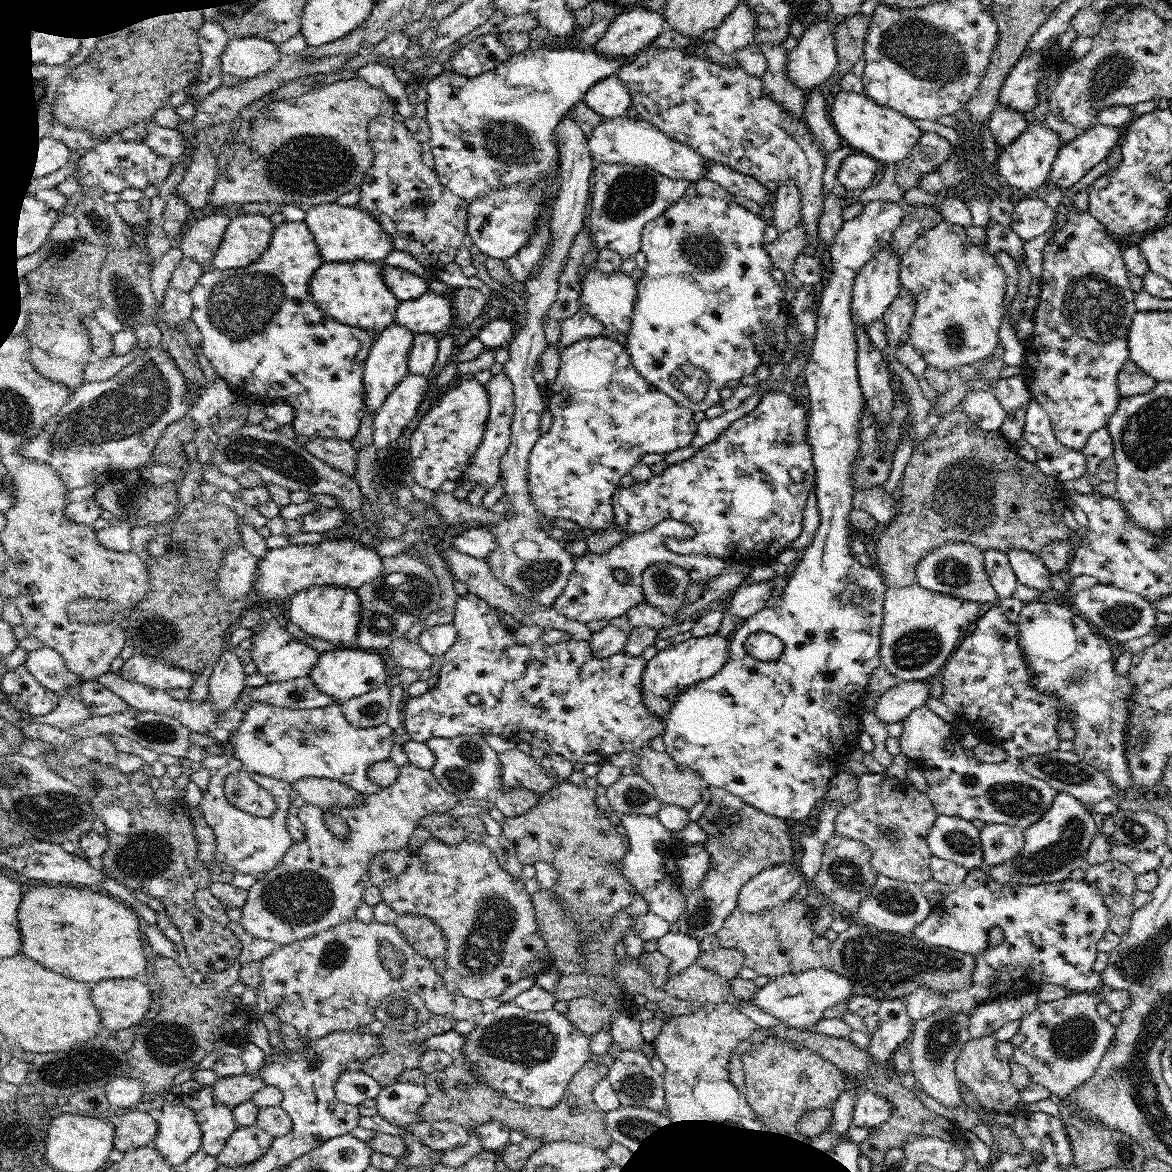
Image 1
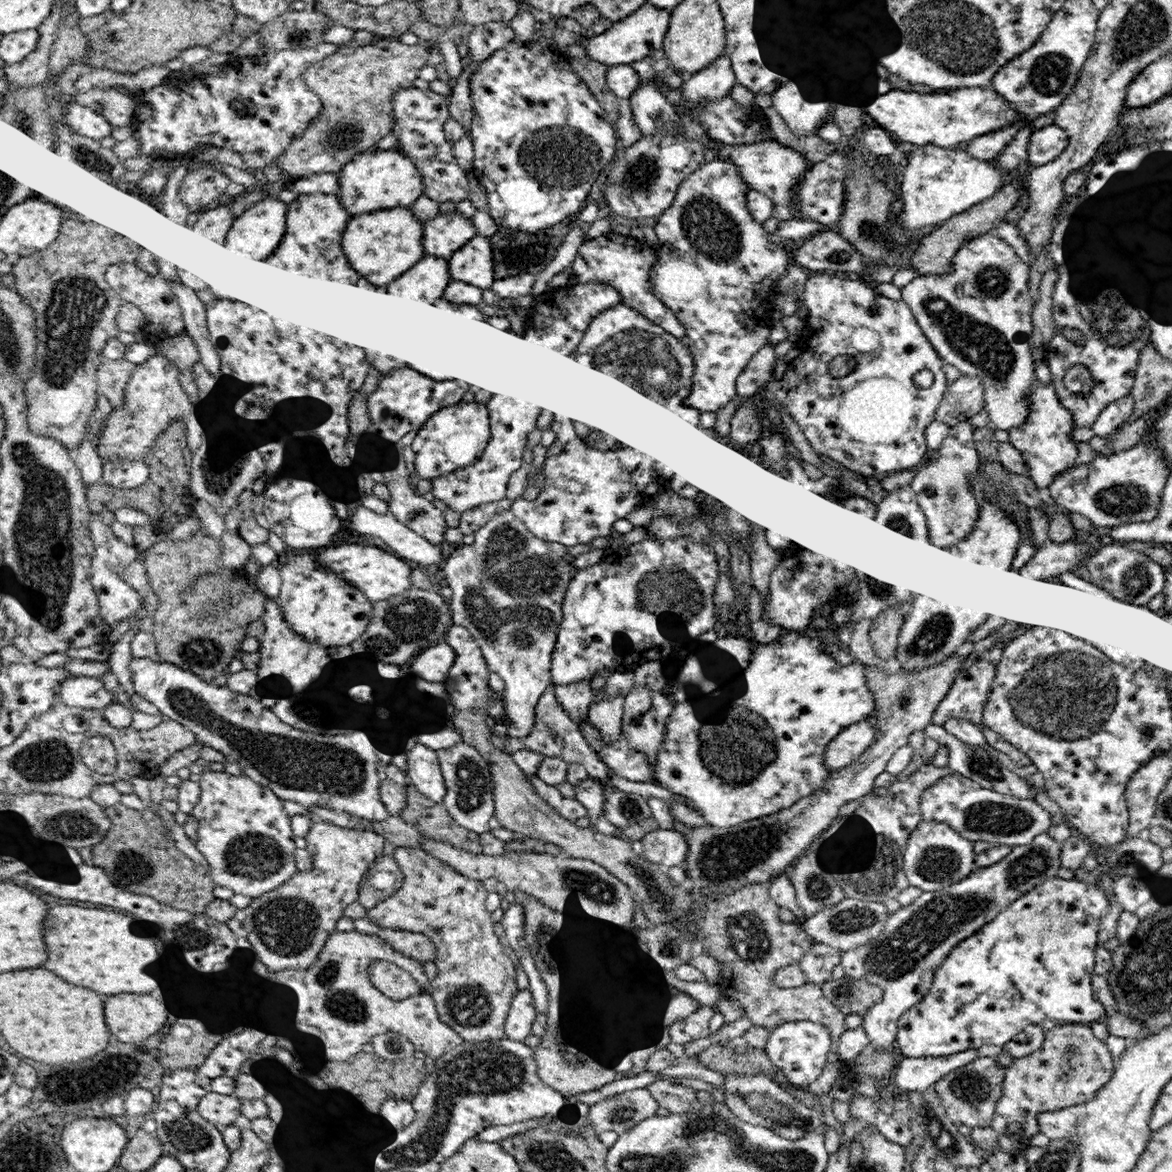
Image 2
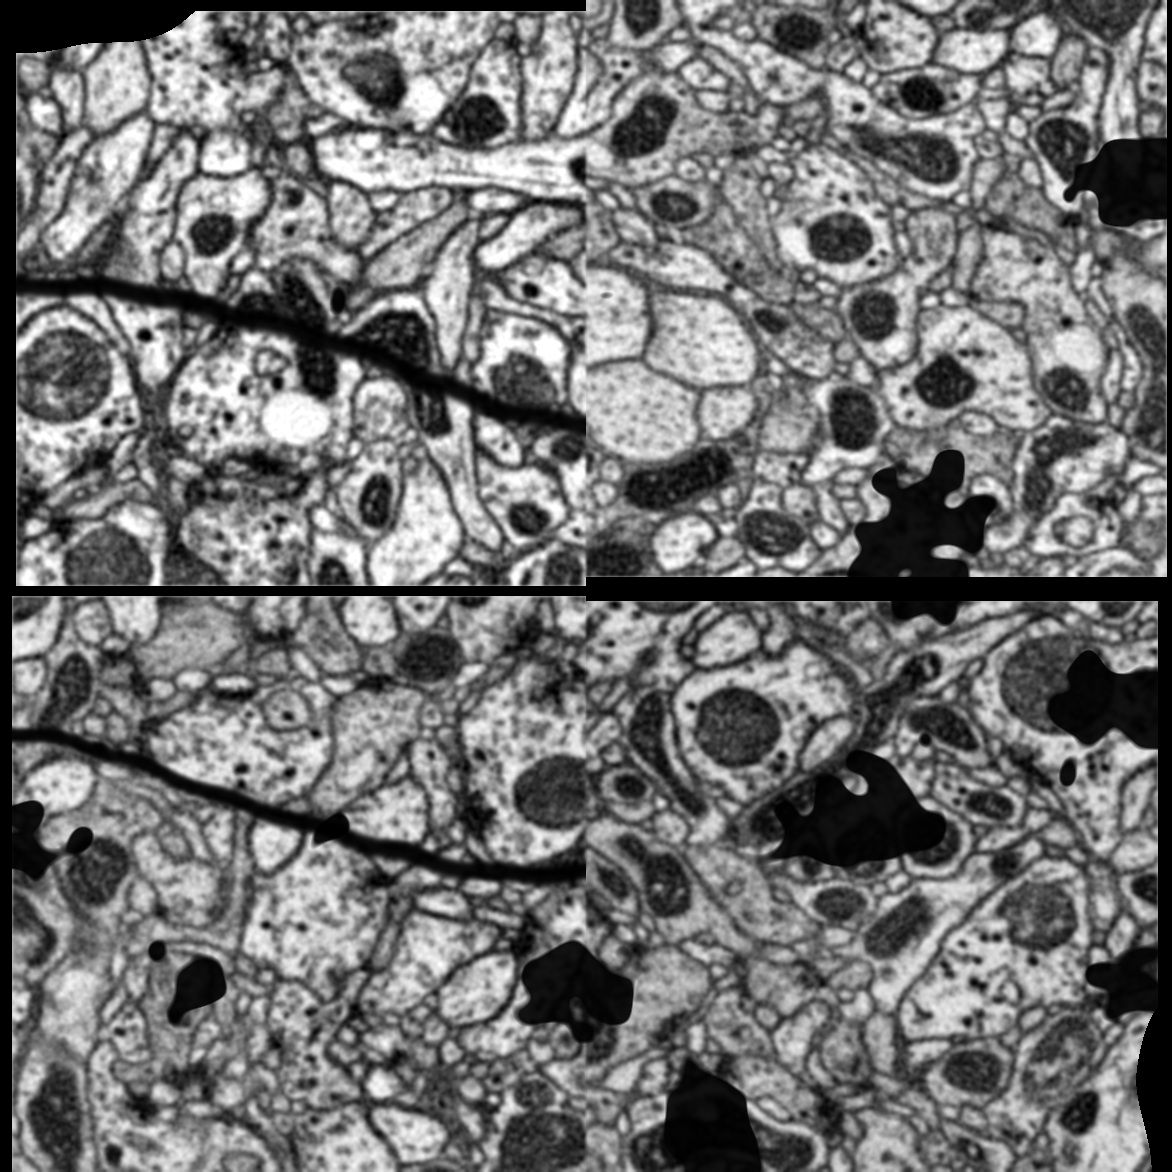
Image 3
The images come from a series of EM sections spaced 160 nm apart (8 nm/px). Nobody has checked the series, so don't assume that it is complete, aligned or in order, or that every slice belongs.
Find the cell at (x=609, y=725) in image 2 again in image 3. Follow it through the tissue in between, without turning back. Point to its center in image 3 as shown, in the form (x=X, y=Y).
(x=589, y=753)

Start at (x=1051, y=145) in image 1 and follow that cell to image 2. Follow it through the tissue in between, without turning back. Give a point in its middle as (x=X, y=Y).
(x=1045, y=145)

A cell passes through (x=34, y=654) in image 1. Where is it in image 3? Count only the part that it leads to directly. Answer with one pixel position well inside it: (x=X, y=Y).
(x=699, y=73)

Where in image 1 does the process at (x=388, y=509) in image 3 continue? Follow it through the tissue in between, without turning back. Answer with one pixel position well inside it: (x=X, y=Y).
(x=958, y=570)

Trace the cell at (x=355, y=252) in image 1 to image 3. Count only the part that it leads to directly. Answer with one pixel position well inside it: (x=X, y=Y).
(x=400, y=813)

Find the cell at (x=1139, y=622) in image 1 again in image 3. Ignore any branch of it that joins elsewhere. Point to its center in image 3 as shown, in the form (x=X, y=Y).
(x=557, y=579)

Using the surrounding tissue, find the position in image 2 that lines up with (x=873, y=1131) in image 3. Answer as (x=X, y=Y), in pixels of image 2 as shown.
(x=874, y=1148)

